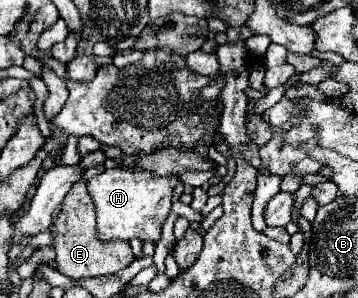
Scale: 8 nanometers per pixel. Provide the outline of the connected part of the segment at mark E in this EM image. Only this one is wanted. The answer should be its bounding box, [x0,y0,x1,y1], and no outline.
[54,164,134,280]

